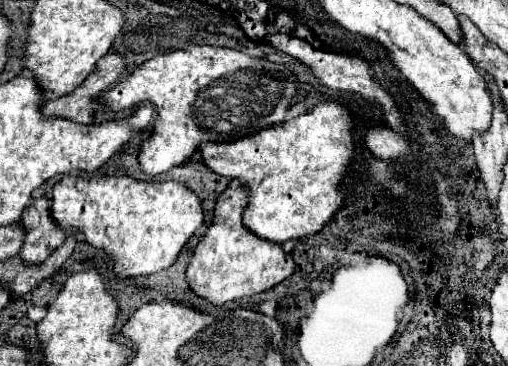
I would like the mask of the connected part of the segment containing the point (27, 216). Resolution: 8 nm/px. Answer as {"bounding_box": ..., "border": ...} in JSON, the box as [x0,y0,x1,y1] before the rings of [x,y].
{"bounding_box":[18,197,66,265],"border":[[[46,197],[42,199],[36,199],[36,203],[32,203],[24,215],[20,217],[18,221],[24,231],[26,231],[26,237],[24,237],[24,245],[20,249],[20,259],[24,261],[24,265],[42,265],[66,239],[66,231],[60,231],[60,227],[50,219],[50,201]]]}

